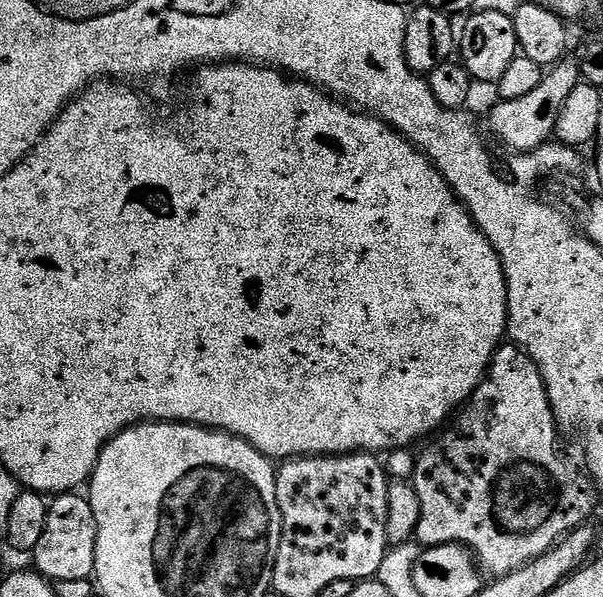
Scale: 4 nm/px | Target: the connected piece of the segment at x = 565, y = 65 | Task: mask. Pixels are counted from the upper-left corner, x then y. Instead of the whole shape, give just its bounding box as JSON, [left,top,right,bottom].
[489,58,580,154]

